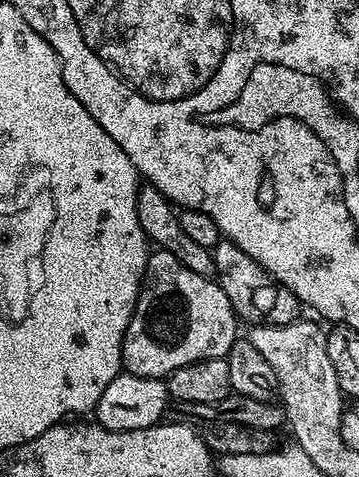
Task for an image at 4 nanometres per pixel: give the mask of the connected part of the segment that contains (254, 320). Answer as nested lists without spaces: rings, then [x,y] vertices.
[[[219,238],[217,245],[212,248],[212,254],[216,281],[220,289],[224,289],[224,297],[228,297],[234,314],[243,324],[267,327],[299,322],[300,304],[297,297],[283,283],[277,283],[252,257],[248,257],[240,245],[231,239]]]

